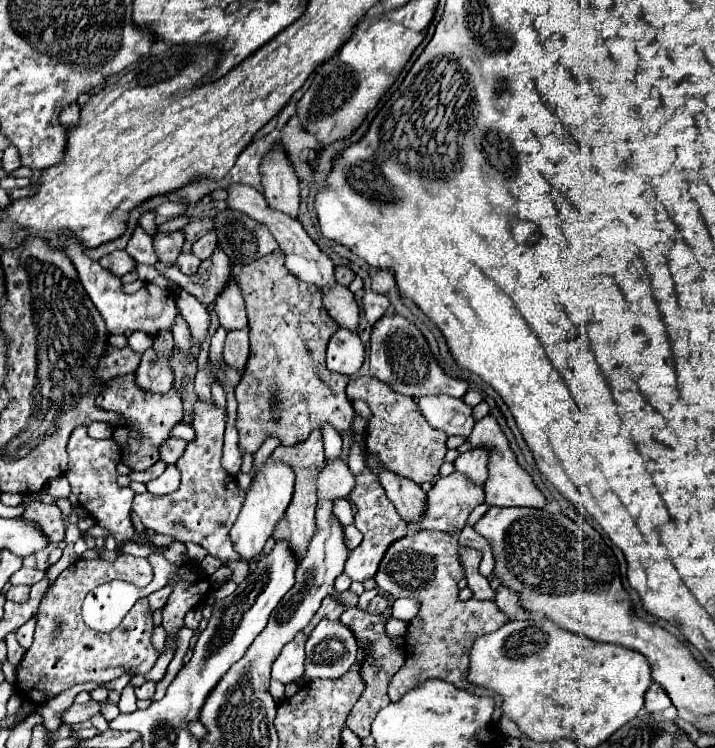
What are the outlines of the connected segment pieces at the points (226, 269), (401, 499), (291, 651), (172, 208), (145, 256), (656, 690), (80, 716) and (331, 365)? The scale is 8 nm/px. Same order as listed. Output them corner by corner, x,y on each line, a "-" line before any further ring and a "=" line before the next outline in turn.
216,249
210,259
202,261
196,275
184,275
178,267
160,269
162,275
176,281
184,291
194,295
204,307
214,309
216,299
230,281
230,261
224,251
=
362,443
362,455
364,455
366,467
372,469
372,473
378,475
388,499
394,503
400,517
404,521
414,521
416,517
420,517
422,511
424,511
426,493
414,481
408,481
408,479
400,477
398,473
384,469
380,465
380,459
374,453
370,453
364,443
=
298,633
290,643
284,645
282,653
272,665
272,679
288,685
288,683
296,683
302,677
304,657
306,657
304,643
306,643
306,635
=
166,201
166,203
158,205
158,207
154,209
154,213
156,213
156,215
162,215
162,217
172,219
172,217
182,215
182,213
184,213
184,209
186,209
184,205
178,205
178,203
170,203
170,201
=
138,225
124,249
130,257
134,257
136,263
148,263
154,265
158,261
154,249
152,249
152,237
=
652,683
650,689
646,691
646,703
644,703
644,709
654,713
654,711
662,711
662,709
668,709
672,707
670,703
670,697
664,693
664,689
658,685
658,683
=
88,701
88,703
84,703
84,705
72,705
66,713
64,713
64,723
70,723
70,725
74,725
74,723
82,723
82,721
88,721
88,719
92,719
94,715
98,715
102,711
102,703
98,703
98,701
=
338,329
326,349
326,365
330,371
342,373
342,375
354,375
364,361
364,345
358,337
358,333
352,333
350,329

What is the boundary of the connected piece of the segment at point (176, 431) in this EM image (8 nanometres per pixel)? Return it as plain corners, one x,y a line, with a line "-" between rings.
180,423
180,425
172,427
172,435
180,437
184,441
192,441
194,439
194,429
190,425
186,425
186,423

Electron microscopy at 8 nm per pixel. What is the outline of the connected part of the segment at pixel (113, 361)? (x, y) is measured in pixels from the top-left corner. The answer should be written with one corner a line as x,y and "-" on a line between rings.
108,349
106,357
100,363
100,379
110,381
114,377
124,377
136,373
140,365
140,355
136,355
132,349

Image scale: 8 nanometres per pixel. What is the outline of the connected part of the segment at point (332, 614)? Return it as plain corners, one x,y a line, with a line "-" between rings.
326,597
326,601
320,605
320,609
316,611
316,615
312,617
310,625
314,627
314,625
316,625
316,623
320,623
324,617
326,617
326,619
330,619
330,621
336,621
336,619
342,615
342,611
344,611
344,607
342,607
342,605
336,605
330,597

